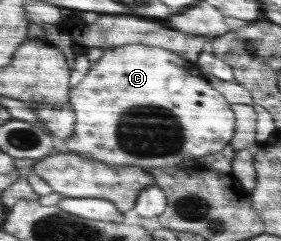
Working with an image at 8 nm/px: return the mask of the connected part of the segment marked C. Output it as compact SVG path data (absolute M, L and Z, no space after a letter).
M125 44L116 48L109 48L105 51L105 55L99 58L94 65L90 67L89 72L85 75L84 79L75 87L75 89L71 89L71 93L69 93L68 103L75 110L76 122L75 128L73 128L73 136L64 140L64 145L66 146L67 152L55 152L55 153L72 153L73 155L81 155L83 159L93 159L93 161L103 161L107 167L137 167L137 168L163 168L163 167L177 167L187 161L193 161L194 159L205 158L207 155L217 154L219 151L223 151L227 145L230 145L231 135L233 135L233 131L235 131L235 115L233 115L233 111L229 109L229 103L223 99L223 95L219 95L219 91L215 91L207 81L205 81L204 77L201 77L202 73L199 73L198 67L195 67L191 61L185 61L185 59L181 59L179 55L175 55L175 53L171 53L171 51L165 51L165 49L161 49L161 47L151 47L143 44Z

